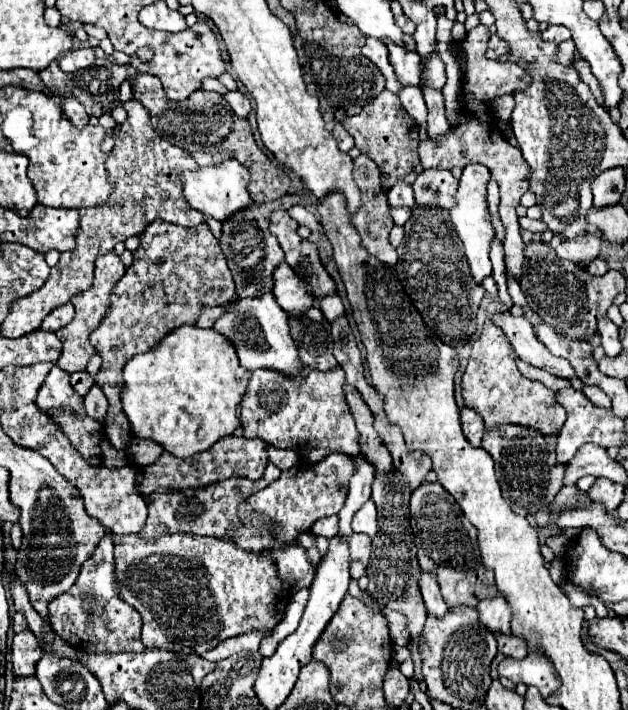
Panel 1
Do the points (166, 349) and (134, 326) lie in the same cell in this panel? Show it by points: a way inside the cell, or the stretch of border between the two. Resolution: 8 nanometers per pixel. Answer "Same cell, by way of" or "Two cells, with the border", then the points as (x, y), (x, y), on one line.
Two cells, with the border (125, 387), (123, 368), (133, 356), (152, 350), (159, 343), (159, 340), (171, 330), (187, 324), (196, 324)

